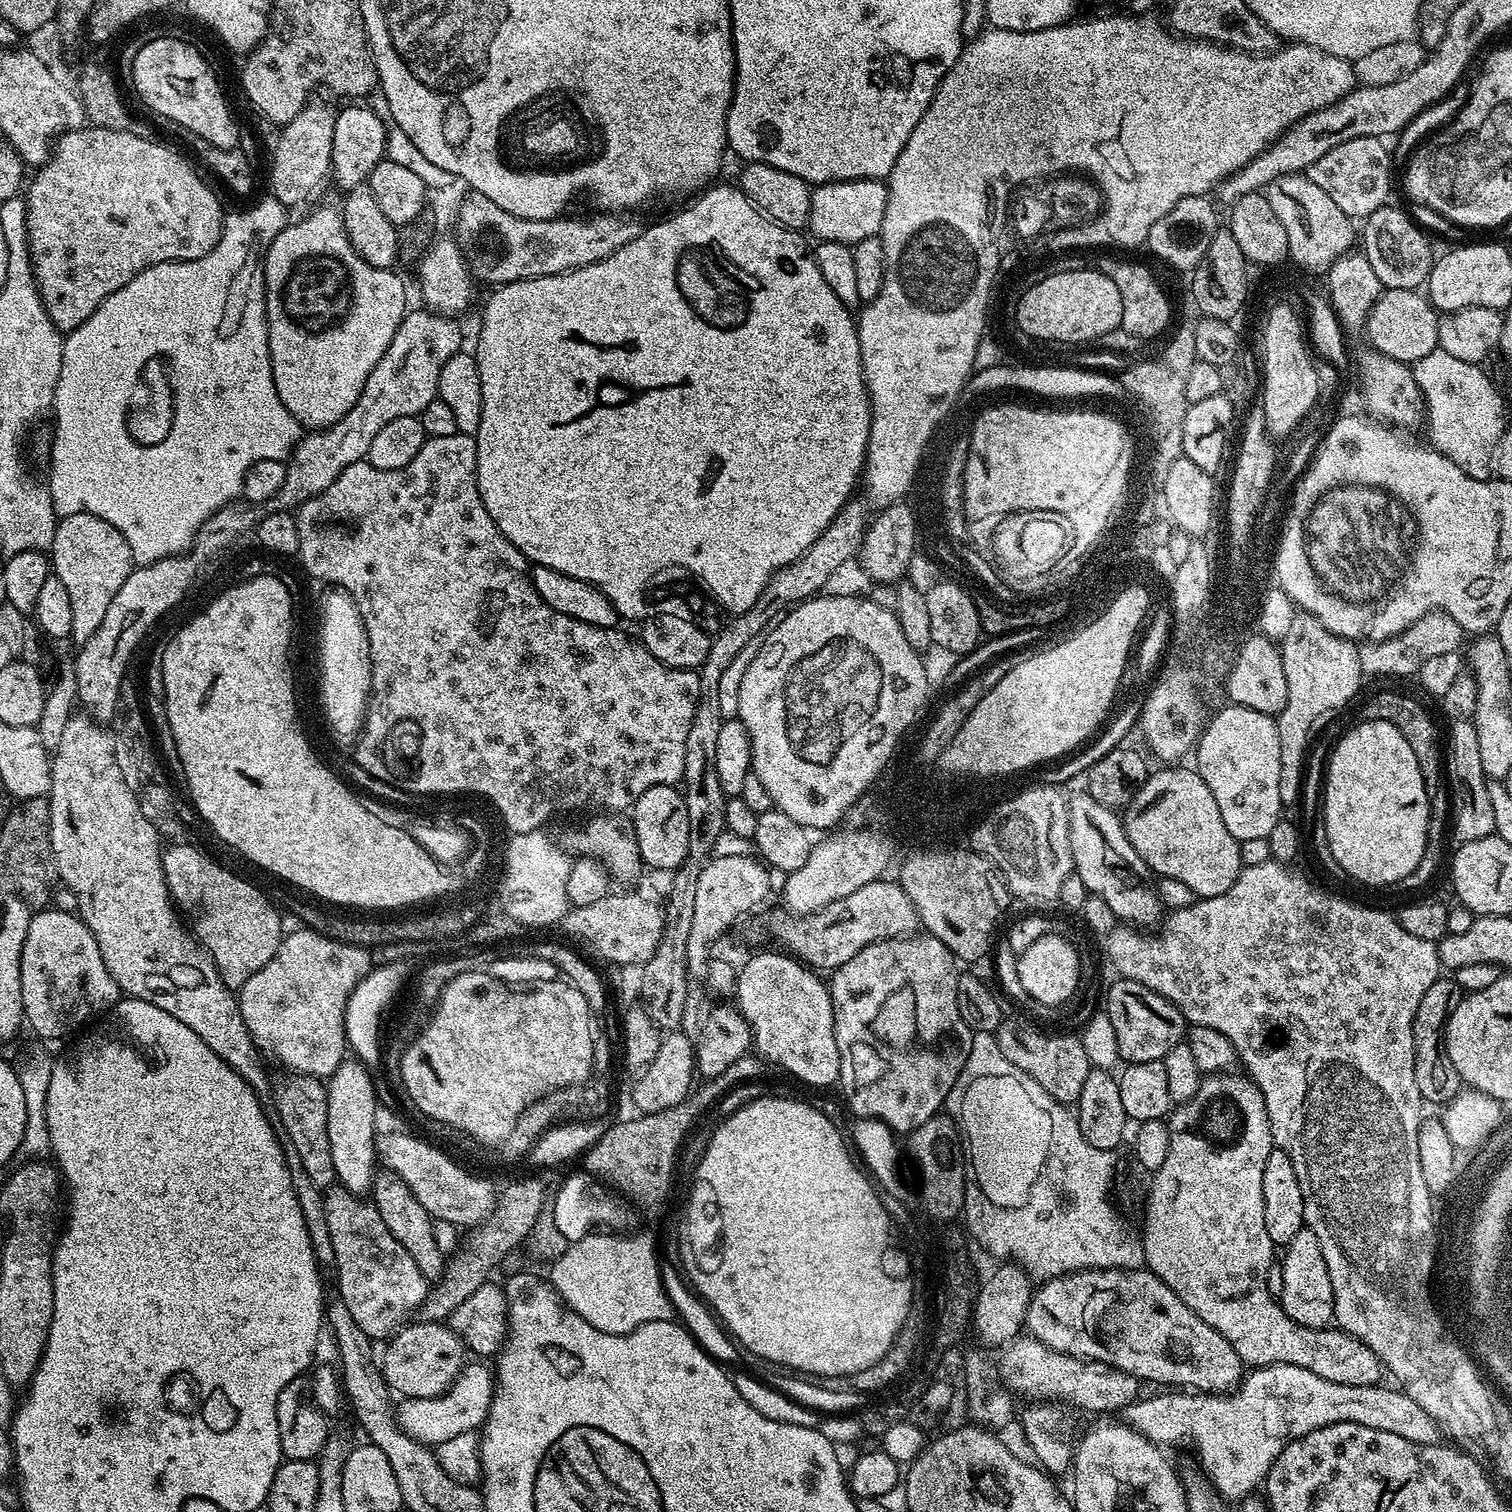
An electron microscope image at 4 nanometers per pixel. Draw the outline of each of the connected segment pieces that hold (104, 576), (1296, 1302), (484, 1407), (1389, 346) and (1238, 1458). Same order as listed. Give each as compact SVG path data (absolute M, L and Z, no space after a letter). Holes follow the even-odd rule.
M89 512L65 516L57 523L54 542L50 549L50 568L70 593L70 608L74 613L71 639L77 645L85 644L102 626L102 618L114 594L132 572L132 551L124 535L110 522Z
M1305 1226L1283 1249L1284 1265L1280 1268L1280 1292L1278 1288L1278 1299L1284 1307L1284 1312L1296 1324L1307 1328L1327 1329L1333 1323L1334 1317L1334 1290L1330 1286L1330 1274L1326 1270L1326 1258L1322 1258L1322 1246L1318 1242L1318 1234L1314 1234Z
M468 1362L461 1368L456 1380L447 1391L428 1398L401 1399L395 1409L395 1420L401 1431L417 1443L435 1446L458 1438L463 1432L476 1432L488 1418L488 1410L494 1391L494 1376L484 1362ZM476 1363L476 1364L472 1364Z
M1389 288L1381 291L1366 321L1367 328L1369 327L1367 339L1371 346L1409 366L1426 357L1426 354L1430 354L1438 346L1440 334L1438 312L1435 312L1437 309L1431 303L1428 305L1420 294L1411 288Z
M1265 1364L1249 1371L1240 1387L1231 1395L1183 1396L1180 1392L1172 1392L1169 1396L1152 1396L1149 1400L1140 1398L1129 1408L1123 1409L1122 1416L1130 1416L1136 1422L1132 1429L1142 1433L1147 1440L1157 1446L1172 1444L1179 1436L1192 1436L1197 1450L1200 1451L1200 1460L1204 1463L1203 1471L1212 1486L1225 1501L1236 1502L1255 1491L1258 1484L1263 1485L1267 1481L1272 1463L1276 1461L1278 1454L1282 1454L1282 1450L1288 1443L1299 1440L1300 1437L1314 1430L1324 1428L1327 1424L1354 1422L1362 1426L1370 1426L1374 1430L1386 1430L1390 1434L1398 1434L1398 1438L1406 1438L1415 1444L1437 1443L1438 1427L1430 1414L1426 1414L1417 1402L1408 1398L1401 1390L1395 1387L1394 1389L1384 1387L1380 1384L1342 1386L1338 1382L1326 1382L1326 1378L1318 1378L1318 1374L1310 1370L1302 1370L1302 1366Z

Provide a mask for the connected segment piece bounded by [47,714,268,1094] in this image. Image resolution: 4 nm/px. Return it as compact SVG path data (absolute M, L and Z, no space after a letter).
M73 714L69 718L62 738L54 749L56 757L53 755L50 760L52 791L47 803L52 834L52 860L56 865L57 877L61 881L64 879L69 890L76 895L76 900L80 903L79 915L94 934L98 950L106 962L106 970L110 970L121 993L125 997L145 1000L162 1010L172 1012L183 1002L184 991L192 992L196 999L196 1020L190 1013L181 1011L180 1021L183 1024L192 1024L194 1020L196 1033L200 1035L202 1042L206 1042L206 1046L210 1046L231 1065L251 1085L253 1092L264 1094L268 1088L268 1076L260 1065L254 1037L244 1025L237 993L224 985L216 964L186 927L172 893L168 891L162 847L160 848L161 833L156 831L155 824L140 809L139 795L118 768L113 733L109 730L107 732L102 725L95 724L91 720L93 717L88 716Z

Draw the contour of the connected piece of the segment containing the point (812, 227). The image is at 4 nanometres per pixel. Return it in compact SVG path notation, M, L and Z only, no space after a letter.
M837 180L834 184L817 184L812 188L807 231L812 231L817 236L816 240L820 242L855 246L858 242L862 242L862 238L870 238L879 233L887 201L888 190L884 180Z

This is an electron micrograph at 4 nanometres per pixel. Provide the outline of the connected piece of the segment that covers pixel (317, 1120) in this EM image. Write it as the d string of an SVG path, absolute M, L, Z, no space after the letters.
M288 1074L276 1088L276 1112L280 1115L279 1127L283 1135L292 1139L292 1148L300 1159L300 1168L308 1180L319 1190L333 1187L336 1180L334 1158L330 1158L330 1138L326 1130L328 1117L328 1090L317 1077L305 1074Z

